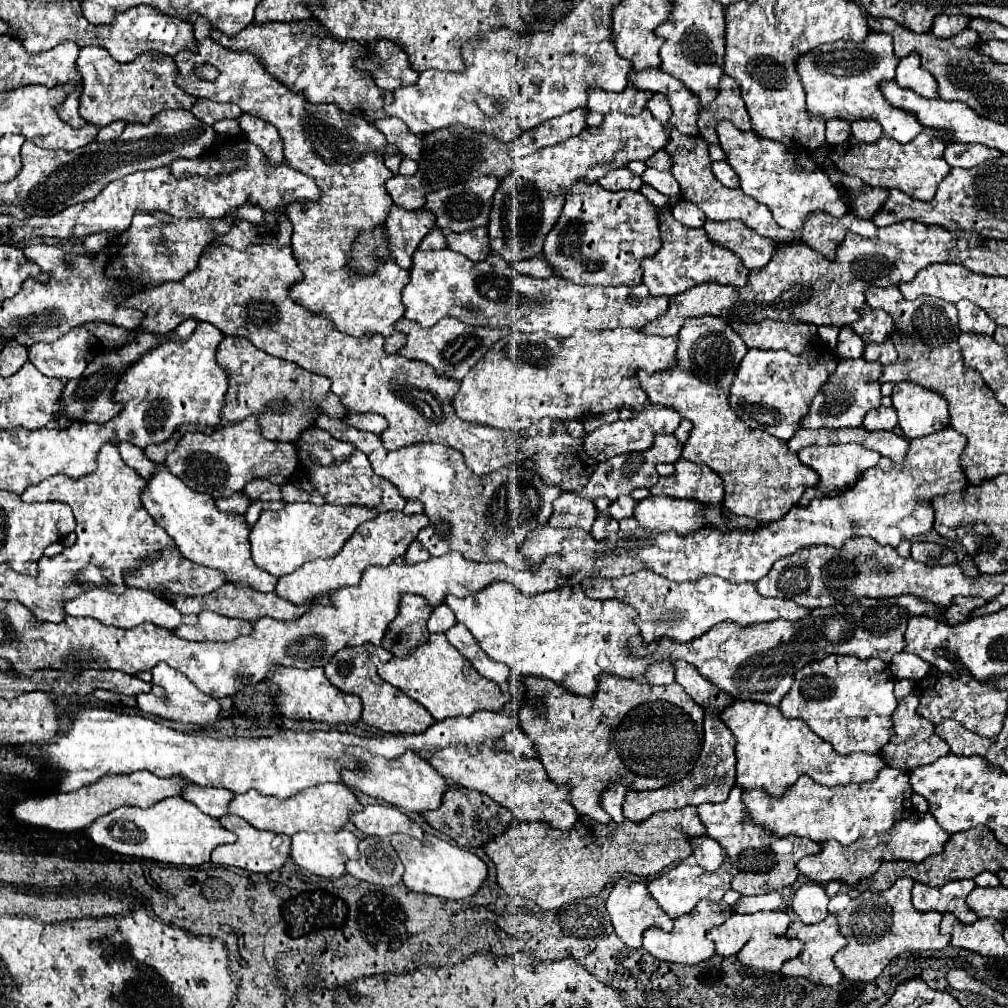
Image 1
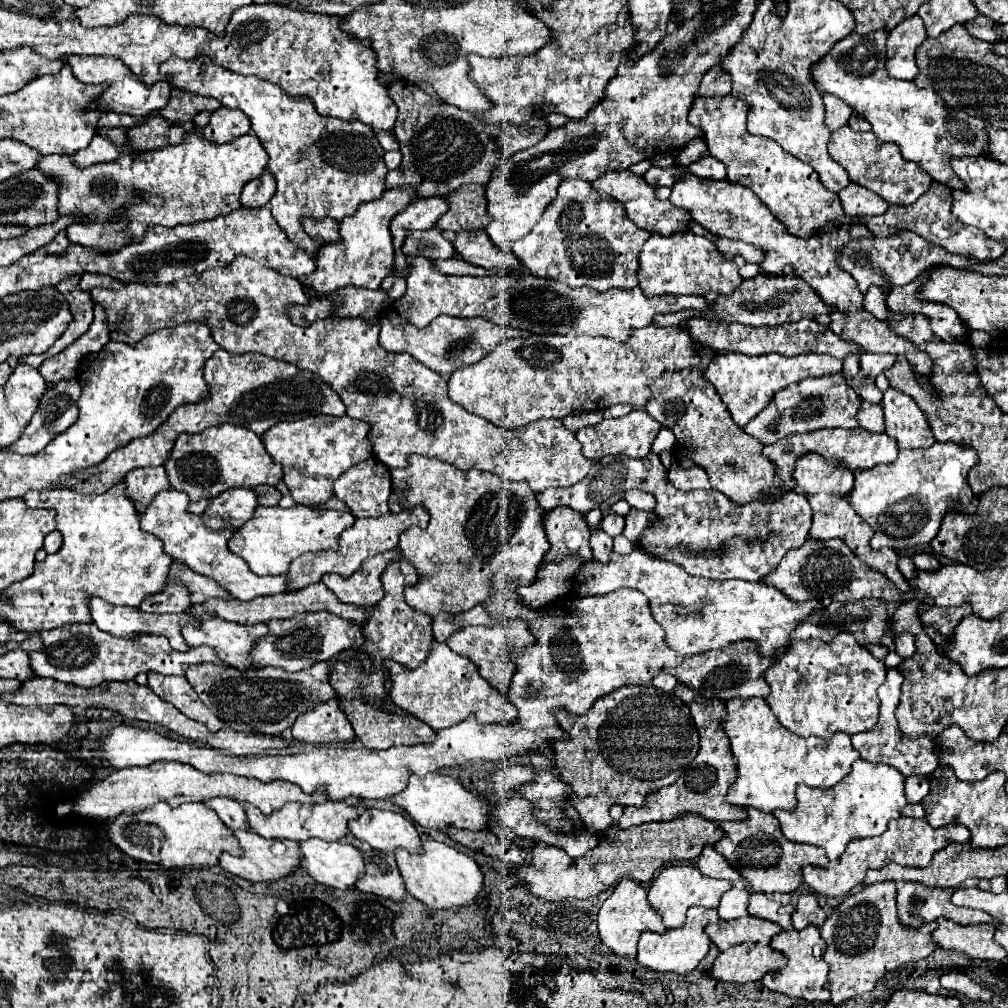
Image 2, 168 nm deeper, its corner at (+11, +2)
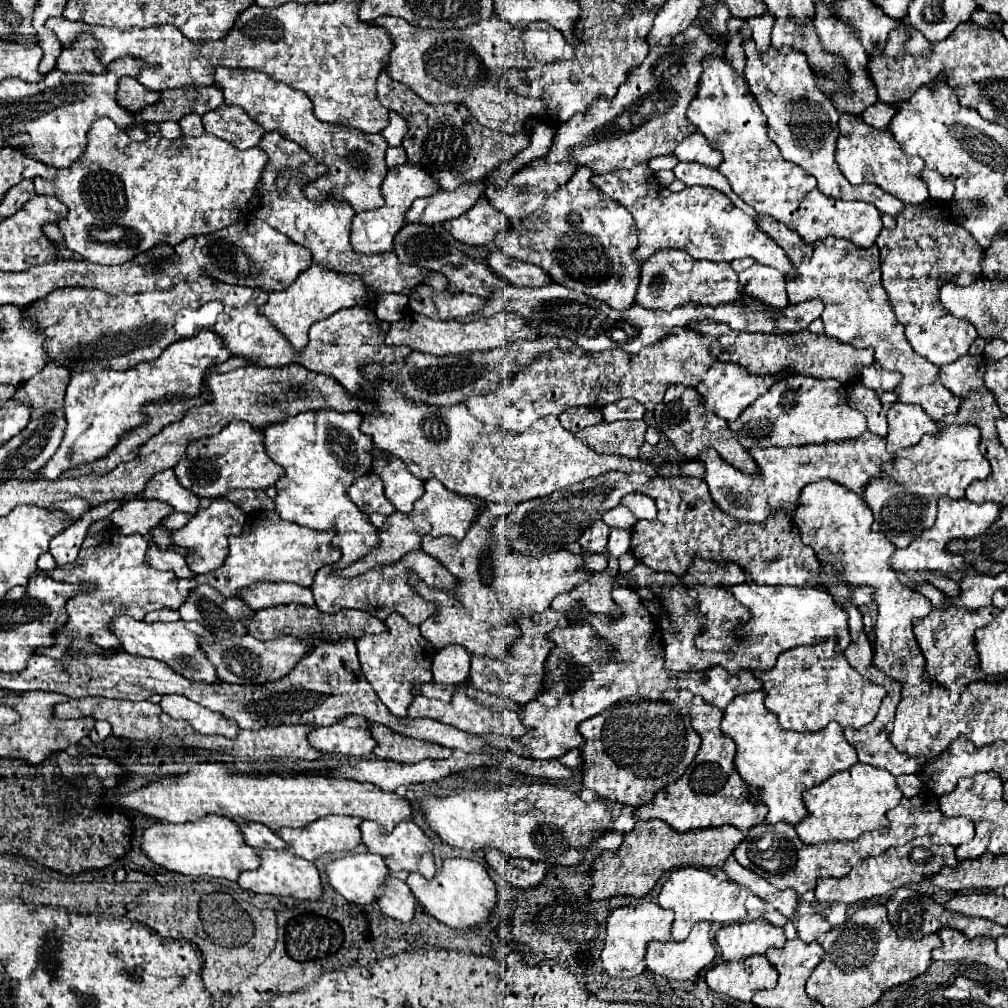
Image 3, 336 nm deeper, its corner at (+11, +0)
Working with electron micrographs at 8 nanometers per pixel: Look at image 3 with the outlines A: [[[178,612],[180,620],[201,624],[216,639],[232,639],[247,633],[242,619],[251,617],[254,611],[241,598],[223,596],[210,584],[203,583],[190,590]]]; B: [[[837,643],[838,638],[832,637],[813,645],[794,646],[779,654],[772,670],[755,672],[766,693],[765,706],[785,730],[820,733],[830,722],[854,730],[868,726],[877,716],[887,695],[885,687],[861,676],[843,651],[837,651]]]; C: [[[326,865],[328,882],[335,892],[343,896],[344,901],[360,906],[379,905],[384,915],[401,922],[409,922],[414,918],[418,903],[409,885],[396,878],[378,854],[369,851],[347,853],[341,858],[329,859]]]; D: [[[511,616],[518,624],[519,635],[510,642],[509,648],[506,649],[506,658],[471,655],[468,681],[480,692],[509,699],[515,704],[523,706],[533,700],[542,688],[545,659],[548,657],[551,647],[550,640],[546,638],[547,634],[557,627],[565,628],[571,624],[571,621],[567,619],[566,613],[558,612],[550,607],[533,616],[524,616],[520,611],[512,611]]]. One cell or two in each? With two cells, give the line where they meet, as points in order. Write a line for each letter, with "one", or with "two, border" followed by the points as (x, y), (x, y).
A: one
B: one
C: two, border (391, 872), (379, 886), (379, 893), (376, 896), (375, 903)
D: one

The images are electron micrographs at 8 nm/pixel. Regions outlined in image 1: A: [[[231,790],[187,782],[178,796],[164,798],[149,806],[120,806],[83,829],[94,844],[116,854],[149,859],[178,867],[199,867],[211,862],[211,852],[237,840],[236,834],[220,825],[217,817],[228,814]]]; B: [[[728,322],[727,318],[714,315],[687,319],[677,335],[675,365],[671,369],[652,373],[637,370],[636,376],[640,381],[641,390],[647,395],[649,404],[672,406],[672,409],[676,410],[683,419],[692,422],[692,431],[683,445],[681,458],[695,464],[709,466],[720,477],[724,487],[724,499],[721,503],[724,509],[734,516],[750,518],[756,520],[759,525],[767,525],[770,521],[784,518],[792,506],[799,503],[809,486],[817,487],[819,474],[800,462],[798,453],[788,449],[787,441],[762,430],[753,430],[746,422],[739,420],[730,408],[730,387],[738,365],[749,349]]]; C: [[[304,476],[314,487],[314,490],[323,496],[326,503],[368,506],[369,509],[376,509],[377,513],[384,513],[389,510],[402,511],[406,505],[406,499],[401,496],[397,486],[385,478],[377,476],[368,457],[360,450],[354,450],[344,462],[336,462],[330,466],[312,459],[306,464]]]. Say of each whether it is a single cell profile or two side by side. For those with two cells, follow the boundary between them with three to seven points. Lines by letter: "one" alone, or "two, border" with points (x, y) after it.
A: two, border (179, 795), (191, 801), (201, 811), (216, 818)
B: one
C: one

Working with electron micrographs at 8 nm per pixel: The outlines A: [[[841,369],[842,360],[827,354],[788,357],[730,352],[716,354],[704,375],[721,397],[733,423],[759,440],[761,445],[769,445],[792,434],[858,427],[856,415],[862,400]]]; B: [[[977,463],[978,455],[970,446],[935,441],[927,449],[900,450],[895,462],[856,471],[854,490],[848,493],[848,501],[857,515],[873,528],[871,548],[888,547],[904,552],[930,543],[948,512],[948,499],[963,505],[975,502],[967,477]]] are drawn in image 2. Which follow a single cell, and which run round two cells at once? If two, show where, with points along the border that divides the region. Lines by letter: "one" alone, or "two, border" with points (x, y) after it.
A: two, border (840, 373), (834, 372), (829, 375), (809, 377), (782, 387), (744, 428)
B: one

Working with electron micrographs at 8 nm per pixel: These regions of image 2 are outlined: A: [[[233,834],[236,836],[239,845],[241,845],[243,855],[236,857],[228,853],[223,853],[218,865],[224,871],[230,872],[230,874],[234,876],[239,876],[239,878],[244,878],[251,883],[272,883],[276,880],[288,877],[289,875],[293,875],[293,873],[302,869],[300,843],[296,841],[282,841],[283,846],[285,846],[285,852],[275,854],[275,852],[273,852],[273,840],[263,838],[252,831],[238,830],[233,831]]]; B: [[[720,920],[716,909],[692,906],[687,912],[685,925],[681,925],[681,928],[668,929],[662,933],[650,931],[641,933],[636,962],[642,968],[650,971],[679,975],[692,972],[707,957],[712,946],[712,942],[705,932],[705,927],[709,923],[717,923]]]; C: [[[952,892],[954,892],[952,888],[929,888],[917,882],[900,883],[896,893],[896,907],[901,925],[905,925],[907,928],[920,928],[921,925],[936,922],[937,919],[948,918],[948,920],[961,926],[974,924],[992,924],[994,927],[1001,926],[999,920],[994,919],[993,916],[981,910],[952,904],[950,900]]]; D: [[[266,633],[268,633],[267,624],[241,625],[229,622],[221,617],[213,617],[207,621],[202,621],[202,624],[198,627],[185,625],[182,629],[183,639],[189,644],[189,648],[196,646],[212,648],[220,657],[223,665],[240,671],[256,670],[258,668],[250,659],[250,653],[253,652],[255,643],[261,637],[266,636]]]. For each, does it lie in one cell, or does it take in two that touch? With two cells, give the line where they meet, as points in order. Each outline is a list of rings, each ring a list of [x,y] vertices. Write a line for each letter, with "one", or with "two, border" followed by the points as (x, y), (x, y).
A: one
B: one
C: one
D: one

